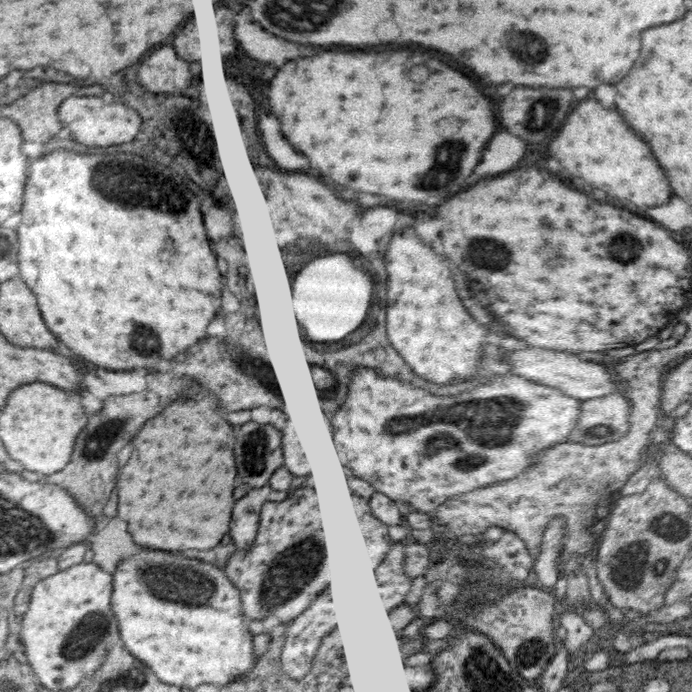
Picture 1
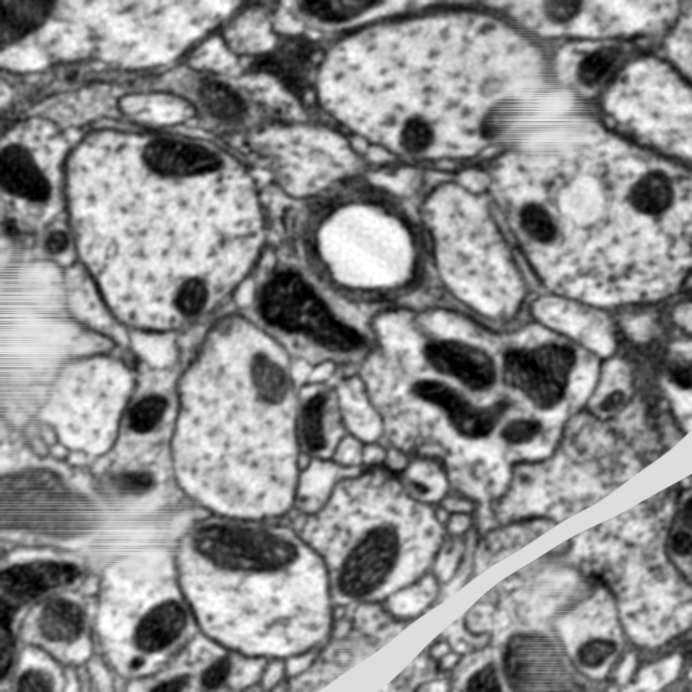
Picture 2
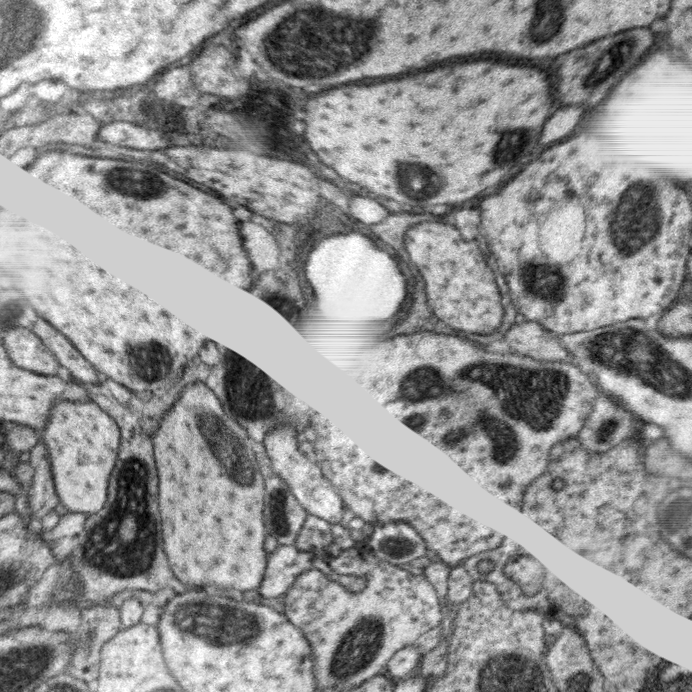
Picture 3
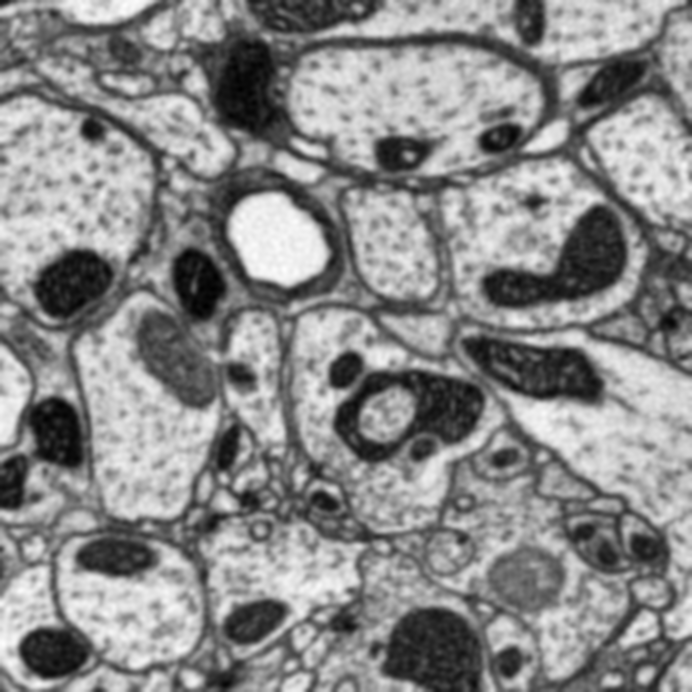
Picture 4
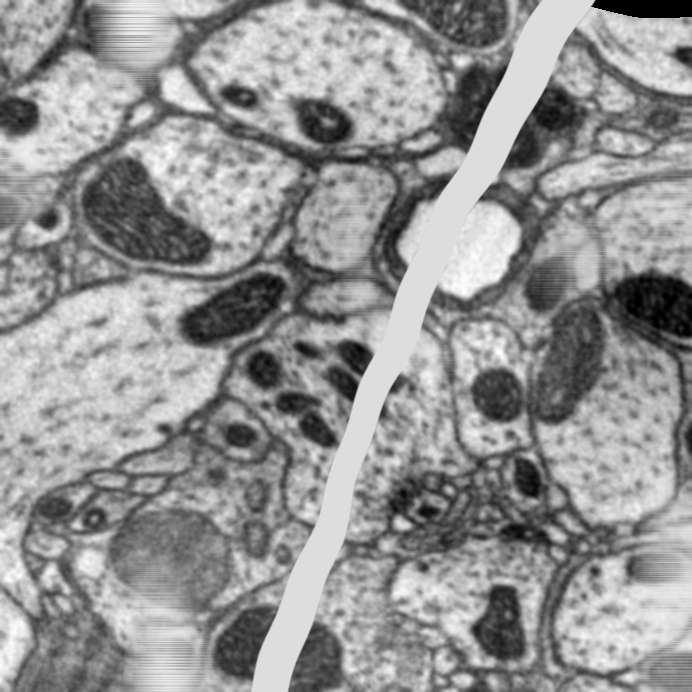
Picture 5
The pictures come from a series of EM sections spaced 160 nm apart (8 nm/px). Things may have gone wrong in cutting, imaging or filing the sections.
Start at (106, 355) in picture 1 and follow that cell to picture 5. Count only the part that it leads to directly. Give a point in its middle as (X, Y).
(678, 255)

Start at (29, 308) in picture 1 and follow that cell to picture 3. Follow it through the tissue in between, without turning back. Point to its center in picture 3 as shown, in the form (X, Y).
(68, 356)

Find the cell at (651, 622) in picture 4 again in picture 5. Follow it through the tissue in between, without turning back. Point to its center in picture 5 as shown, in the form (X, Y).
(52, 579)

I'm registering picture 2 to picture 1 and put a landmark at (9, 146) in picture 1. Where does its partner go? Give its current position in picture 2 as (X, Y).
(63, 146)

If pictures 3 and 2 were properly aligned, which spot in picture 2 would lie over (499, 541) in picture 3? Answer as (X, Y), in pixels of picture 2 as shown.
(507, 494)

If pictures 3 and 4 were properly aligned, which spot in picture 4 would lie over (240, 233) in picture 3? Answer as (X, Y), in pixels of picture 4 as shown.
(178, 206)

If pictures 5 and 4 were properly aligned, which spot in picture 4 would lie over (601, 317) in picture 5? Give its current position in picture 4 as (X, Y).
(121, 290)

